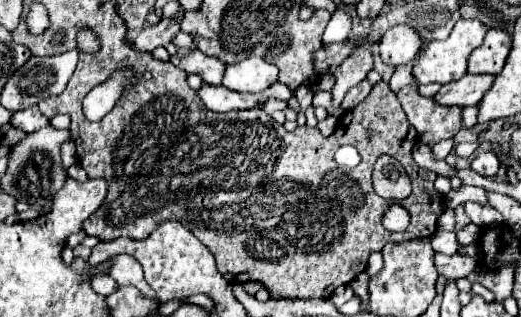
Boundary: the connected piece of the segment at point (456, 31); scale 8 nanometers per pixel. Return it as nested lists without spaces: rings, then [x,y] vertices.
[[[459,19],[457,25],[453,27],[451,35],[443,41],[431,41],[427,43],[421,53],[419,53],[419,59],[417,63],[413,65],[413,77],[417,83],[451,83],[451,81],[457,81],[461,79],[465,73],[467,73],[467,59],[471,55],[471,51],[483,43],[483,37],[487,33],[487,27],[481,25],[481,21],[477,19]]]

